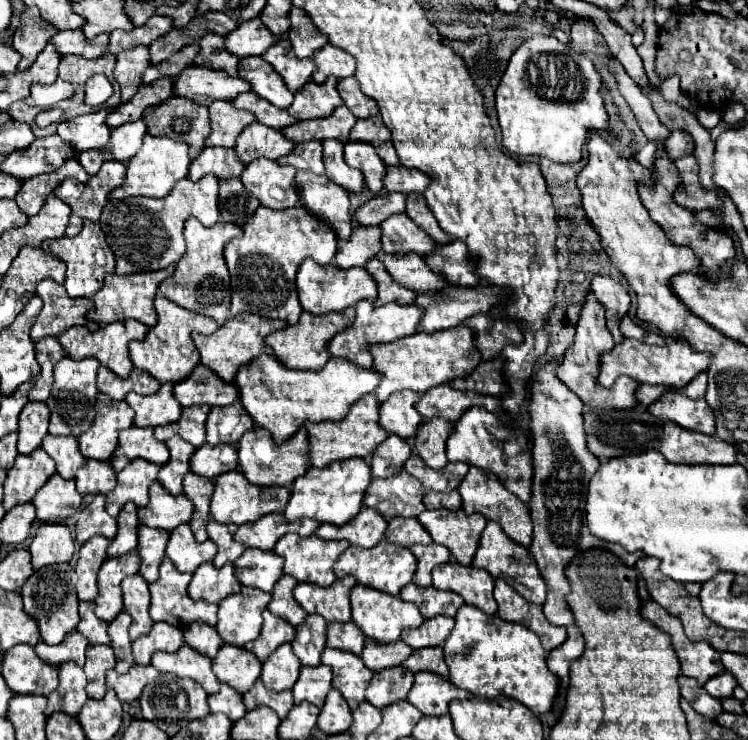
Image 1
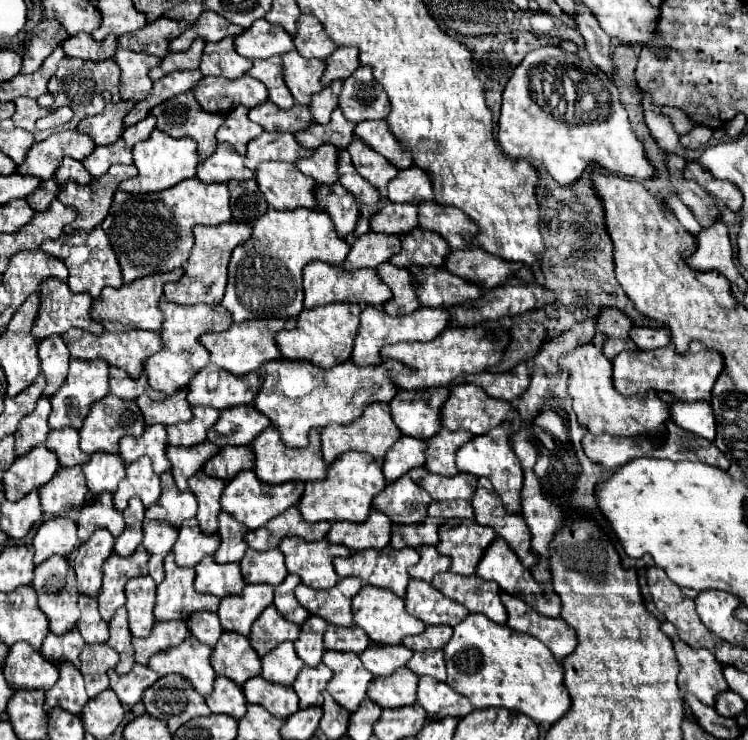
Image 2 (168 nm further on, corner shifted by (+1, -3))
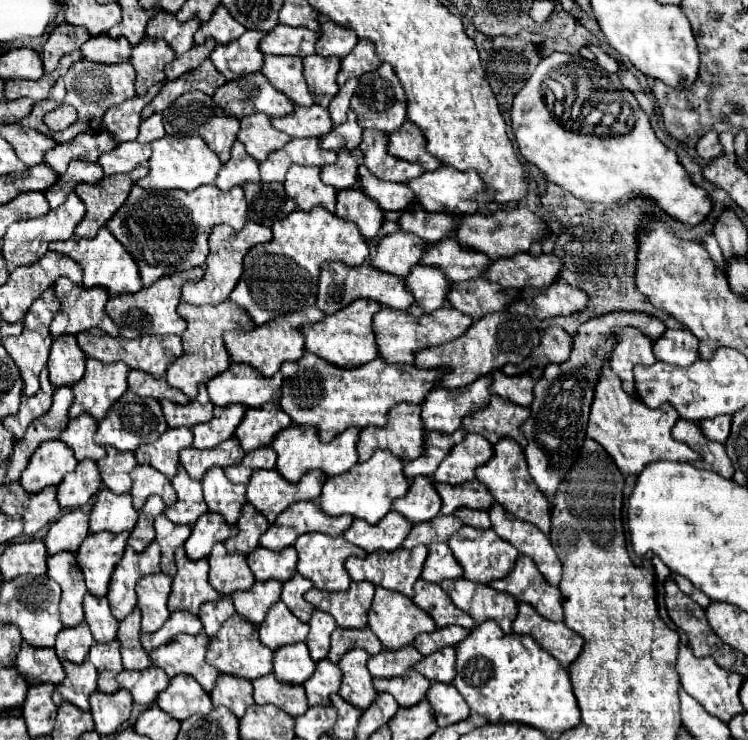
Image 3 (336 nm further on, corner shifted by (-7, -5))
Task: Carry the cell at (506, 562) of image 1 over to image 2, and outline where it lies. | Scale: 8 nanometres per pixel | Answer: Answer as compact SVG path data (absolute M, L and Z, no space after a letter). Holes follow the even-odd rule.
M495 539L487 547L483 559L477 565L477 575L483 577L483 579L497 581L503 591L507 591L513 597L521 597L529 607L533 607L535 611L539 611L547 617L557 617L559 615L559 597L557 597L557 593L553 593L551 587L543 587L543 595L541 595L541 585L529 575L529 571L521 565L519 557L507 547L507 543L503 539Z

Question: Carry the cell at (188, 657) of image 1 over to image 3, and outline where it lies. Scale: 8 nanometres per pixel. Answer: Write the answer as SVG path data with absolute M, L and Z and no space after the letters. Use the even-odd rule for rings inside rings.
M203 633L177 635L167 645L149 651L149 659L153 665L161 667L169 677L187 673L193 675L205 691L211 691L215 687L215 679L219 673L205 661L207 643L209 639Z

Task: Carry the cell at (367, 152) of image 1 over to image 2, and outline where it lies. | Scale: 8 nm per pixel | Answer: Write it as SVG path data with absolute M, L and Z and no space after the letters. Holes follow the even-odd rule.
M353 139L347 151L351 153L357 173L379 191L385 191L385 185L397 175L397 169L385 157L369 149L369 145L365 145L361 139Z

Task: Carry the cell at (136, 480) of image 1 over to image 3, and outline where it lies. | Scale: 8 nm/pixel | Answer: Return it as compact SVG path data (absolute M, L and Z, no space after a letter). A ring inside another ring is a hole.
M137 465L131 471L131 479L133 479L131 495L133 495L133 505L137 507L137 511L145 505L145 501L151 495L161 495L161 499L165 501L167 507L171 507L177 501L177 495L171 487L171 481L149 465Z

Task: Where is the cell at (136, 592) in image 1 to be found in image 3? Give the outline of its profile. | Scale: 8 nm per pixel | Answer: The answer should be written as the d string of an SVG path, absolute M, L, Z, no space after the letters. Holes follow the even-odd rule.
M165 573L145 575L143 579L137 581L137 599L139 609L143 613L141 623L143 633L155 633L169 619L171 615L167 609L169 591L171 591L171 577Z

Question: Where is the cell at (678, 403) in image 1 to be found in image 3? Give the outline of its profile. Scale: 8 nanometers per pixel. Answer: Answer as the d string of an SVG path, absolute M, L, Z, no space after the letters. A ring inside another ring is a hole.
M721 415L717 419L705 419L705 423L699 423L705 437L717 443L725 443L731 431L731 415Z

